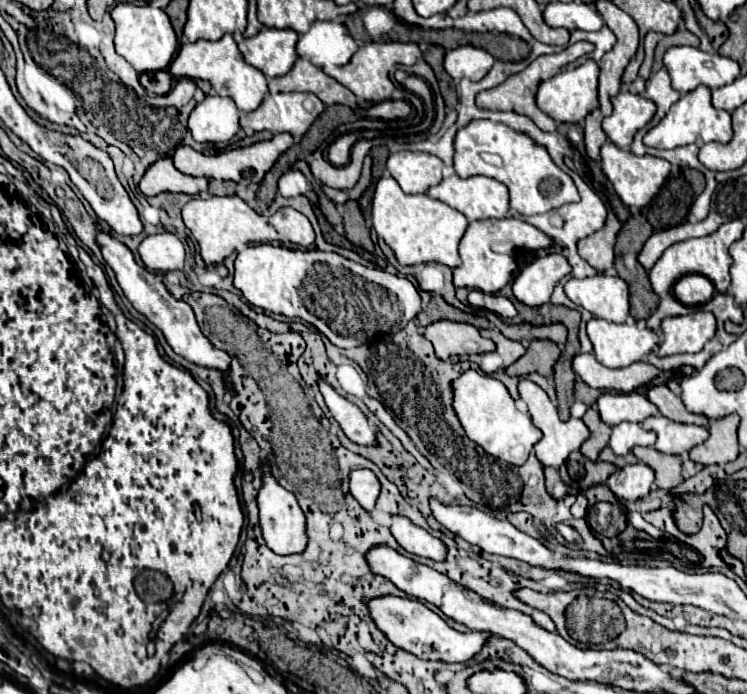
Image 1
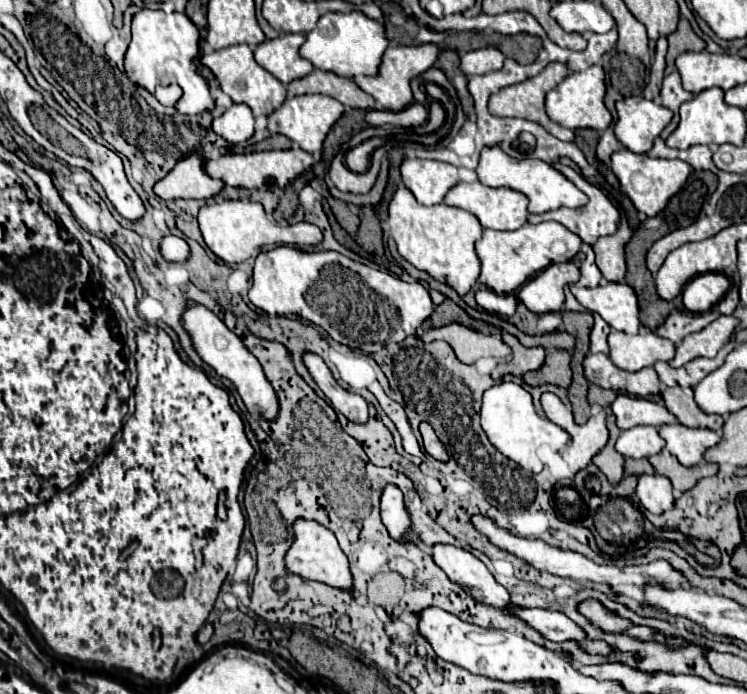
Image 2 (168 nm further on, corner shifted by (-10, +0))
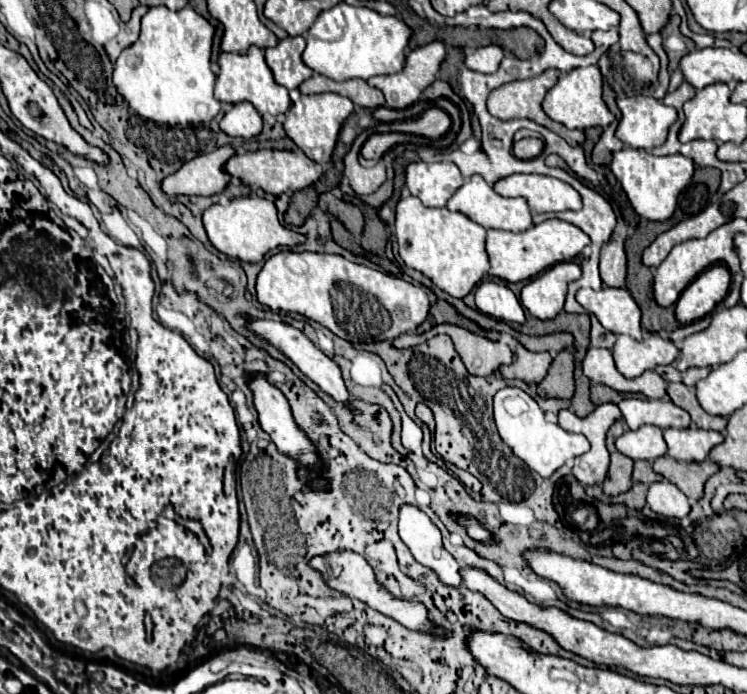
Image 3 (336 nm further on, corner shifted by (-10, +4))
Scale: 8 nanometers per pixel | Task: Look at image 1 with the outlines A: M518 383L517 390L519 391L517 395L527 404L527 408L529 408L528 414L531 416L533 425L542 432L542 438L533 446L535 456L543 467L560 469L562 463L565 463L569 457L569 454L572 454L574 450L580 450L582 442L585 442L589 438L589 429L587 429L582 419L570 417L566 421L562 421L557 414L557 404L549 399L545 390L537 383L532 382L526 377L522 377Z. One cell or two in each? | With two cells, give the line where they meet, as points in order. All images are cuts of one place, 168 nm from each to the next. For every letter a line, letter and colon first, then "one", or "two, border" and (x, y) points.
A: one

